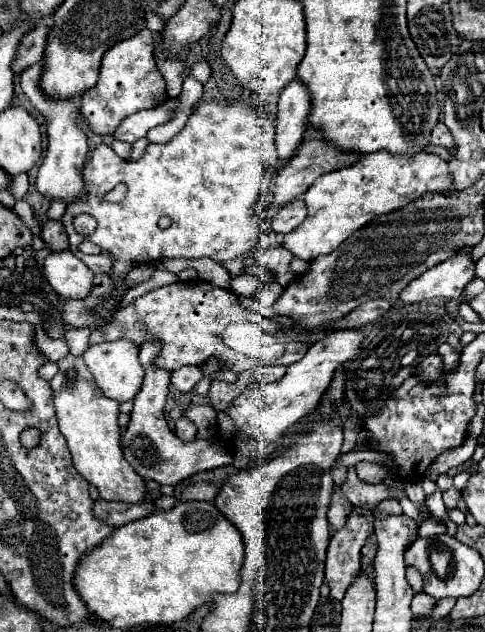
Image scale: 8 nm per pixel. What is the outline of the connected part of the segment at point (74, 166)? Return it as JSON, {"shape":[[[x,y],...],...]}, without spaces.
{"shape":[[[32,64],[20,74],[22,92],[48,118],[48,148],[46,148],[46,156],[44,156],[42,166],[36,176],[36,190],[50,202],[62,200],[64,204],[72,204],[84,196],[82,170],[84,170],[84,162],[86,162],[86,154],[88,154],[86,134],[76,124],[76,118],[80,116],[80,112],[78,112],[80,100],[78,98],[76,100],[52,100],[48,96],[44,96],[38,86],[40,72],[42,72],[42,64]]]}

